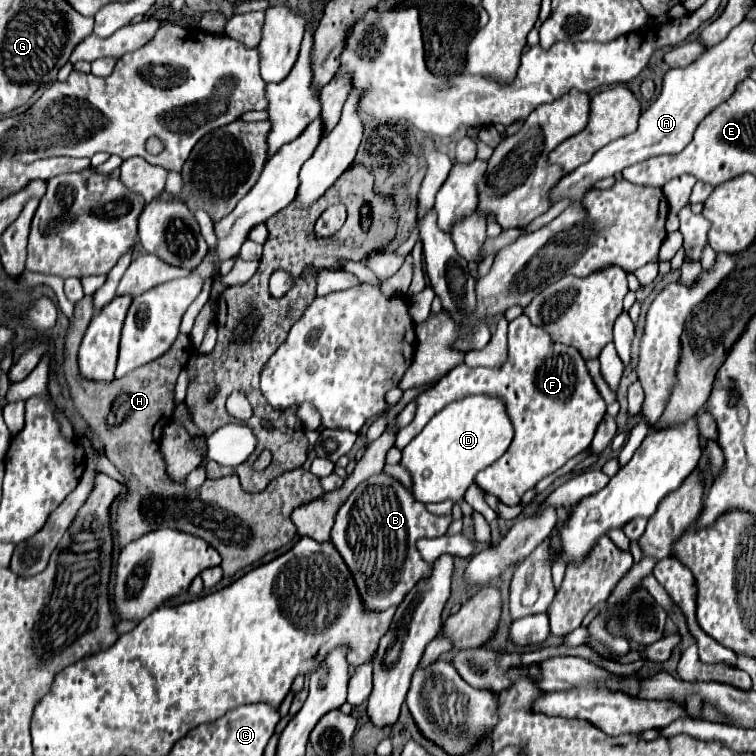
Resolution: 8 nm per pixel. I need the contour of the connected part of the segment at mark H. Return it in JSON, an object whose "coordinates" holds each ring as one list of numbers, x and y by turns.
{"coordinates":[[84,296,74,310,74,326,70,326,64,350,64,374,70,386,70,394,76,410,90,426,94,434,104,438,106,458,122,472,128,482,128,494,120,500,116,528,120,546,140,538,142,534,158,528,178,528,194,536,204,538,222,556,224,576,232,576,238,570,258,562,268,552,280,550,296,536,296,526,290,520,294,508,308,504,324,496,320,478,310,470,296,468,272,480,260,494,248,494,240,488,238,478,226,476,226,482,204,482,198,490,188,490,186,484,170,480,166,474,166,462,160,452,162,430,172,418,174,386,180,370,194,354,194,344,188,336,178,334,172,348,146,366,132,370,120,380,92,382,78,370,78,348,86,326,94,316,92,296]]}

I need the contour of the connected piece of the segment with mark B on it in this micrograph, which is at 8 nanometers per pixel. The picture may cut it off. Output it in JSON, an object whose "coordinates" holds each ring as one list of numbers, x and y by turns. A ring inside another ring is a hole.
{"coordinates":[[378,474,364,480,346,498,336,514,330,542,352,572,364,608,382,612,398,606,420,580,430,578,432,564,422,560,416,542,420,538,444,536,450,524,452,516,430,514,398,480,388,474]]}

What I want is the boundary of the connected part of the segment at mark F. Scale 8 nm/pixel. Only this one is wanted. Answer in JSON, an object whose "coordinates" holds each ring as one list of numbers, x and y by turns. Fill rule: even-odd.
{"coordinates":[[520,316,508,324,508,358,506,358,506,362,500,368,470,368,466,364,458,364,456,370,450,370,444,378,438,380,438,384,434,388,422,392,418,396,416,416,406,428,402,428,398,432,396,448,402,450,418,432,422,432,422,428,430,422,430,418,434,414,438,414,446,404,460,400,464,396,470,396,470,394,486,394,486,396,502,398,506,402,506,408,508,408,508,414,510,414,510,420,512,420,512,426,516,432,512,444,504,452,504,456,498,458,492,466,480,470,474,478,474,482,478,484,480,490,494,494,506,506,516,506,526,490,534,488,542,478,546,478,548,474,562,468,572,456,586,450,594,438,596,426,600,424,600,420,606,414,606,404,604,404,604,400,600,400,600,394,598,394,592,378,588,378,588,370,586,370,586,364,584,364,584,358,580,356,580,352,572,346,560,346,560,344,552,342,552,338,548,336,546,330,532,326,528,322,528,318]]}

